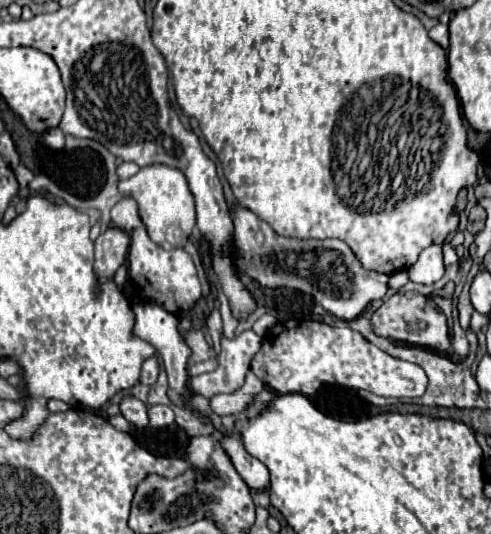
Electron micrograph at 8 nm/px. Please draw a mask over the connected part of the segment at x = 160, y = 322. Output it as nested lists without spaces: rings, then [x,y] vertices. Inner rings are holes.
[[[144,302],[134,304],[132,310],[134,310],[134,316],[136,316],[132,334],[146,340],[148,344],[152,344],[160,352],[160,356],[164,358],[164,366],[166,366],[166,374],[168,374],[168,382],[170,382],[170,392],[168,394],[170,394],[174,404],[184,406],[186,394],[190,394],[190,390],[186,388],[186,380],[188,380],[188,372],[186,372],[188,364],[186,362],[188,362],[188,356],[190,356],[190,348],[186,346],[184,336],[178,330],[178,318],[168,314],[160,306],[152,306],[152,304],[144,304]]]

